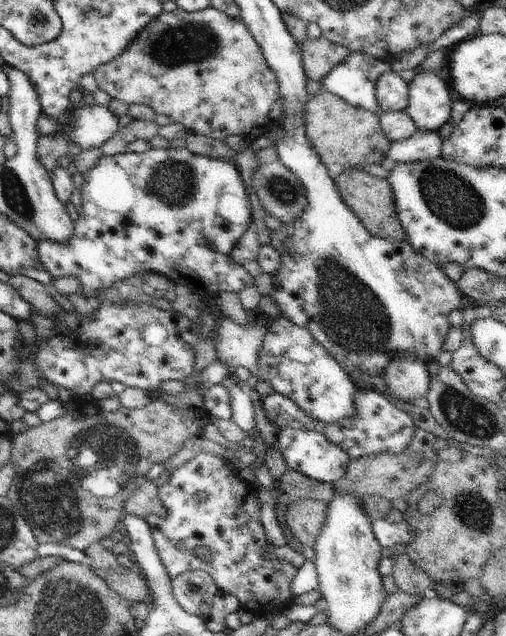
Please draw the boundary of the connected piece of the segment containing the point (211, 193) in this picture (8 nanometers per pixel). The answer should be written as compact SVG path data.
M187 147L150 148L144 153L122 152L104 156L84 176L81 183L82 205L77 209L78 221L68 245L54 241L38 241L38 259L52 280L76 277L80 281L77 293L96 297L114 283L136 273L154 272L164 275L175 284L187 285L204 299L224 291L240 293L255 284L244 265L234 263L228 255L255 220L248 198L249 189L242 181L237 167L230 161L210 159L190 153Z

